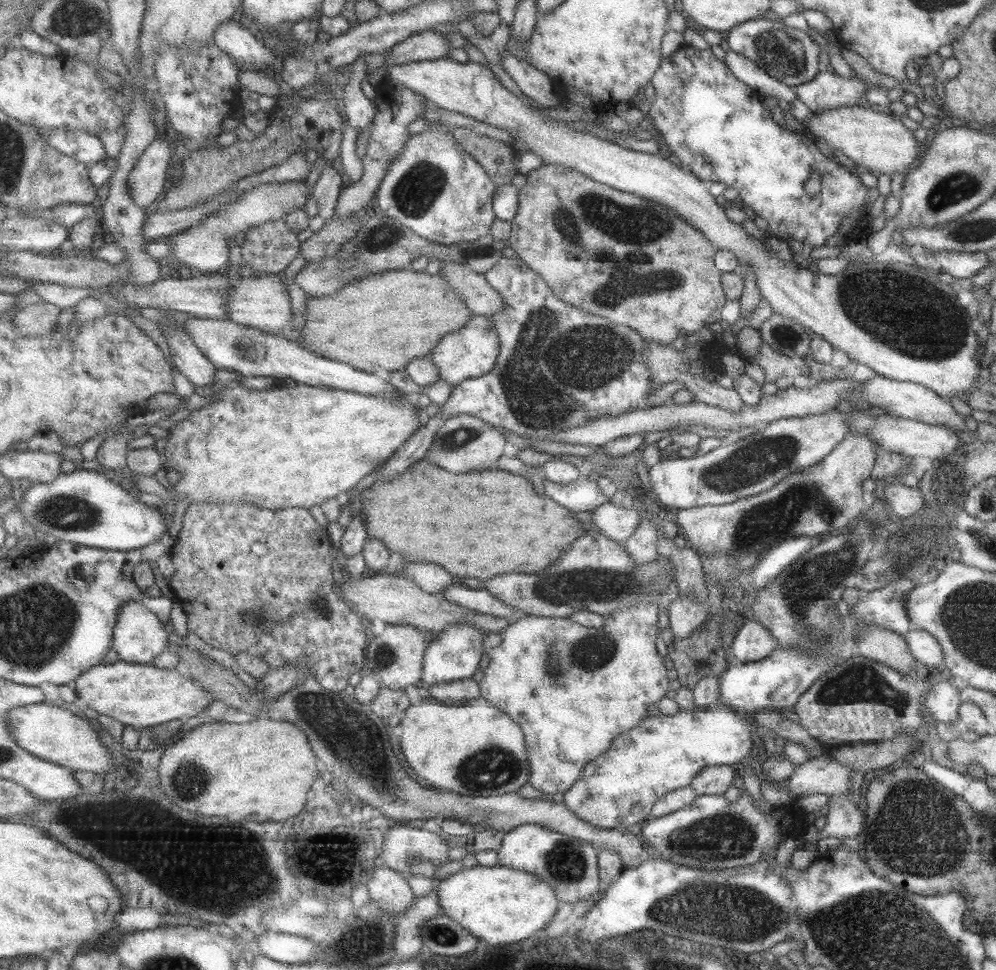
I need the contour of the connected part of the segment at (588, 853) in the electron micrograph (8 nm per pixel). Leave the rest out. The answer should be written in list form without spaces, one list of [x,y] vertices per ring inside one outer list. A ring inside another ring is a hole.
[[[521,826],[506,833],[498,850],[499,864],[536,874],[551,883],[559,902],[586,901],[603,888],[599,875],[599,854],[591,843],[544,826]]]

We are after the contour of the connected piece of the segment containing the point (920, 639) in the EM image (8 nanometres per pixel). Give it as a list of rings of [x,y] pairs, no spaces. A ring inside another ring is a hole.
[[[909,630],[905,632],[907,648],[912,658],[927,667],[929,670],[939,668],[943,661],[941,647],[935,638],[924,630]]]

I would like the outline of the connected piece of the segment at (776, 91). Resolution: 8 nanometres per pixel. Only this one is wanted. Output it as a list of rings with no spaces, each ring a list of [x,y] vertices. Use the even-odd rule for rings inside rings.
[[[727,49],[723,62],[733,76],[736,76],[743,84],[749,86],[749,88],[758,91],[762,97],[772,96],[784,106],[791,105],[793,100],[796,99],[794,87],[787,86],[775,80],[760,66],[747,60],[741,54]]]

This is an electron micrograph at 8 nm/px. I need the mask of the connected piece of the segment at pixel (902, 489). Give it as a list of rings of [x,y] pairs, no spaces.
[[[885,480],[882,491],[885,504],[888,504],[891,507],[891,512],[898,517],[913,516],[923,506],[923,497],[921,497],[921,491],[918,488]]]

